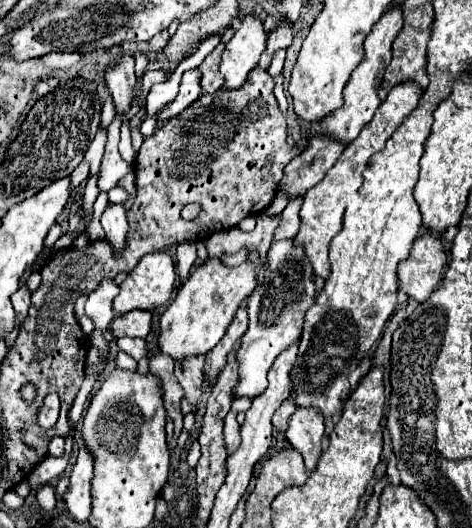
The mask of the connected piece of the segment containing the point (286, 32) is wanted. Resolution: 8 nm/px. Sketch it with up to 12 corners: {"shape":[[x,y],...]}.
{"shape":[[280,23],[268,35],[260,67],[268,69],[274,51],[292,43],[290,23]]}

